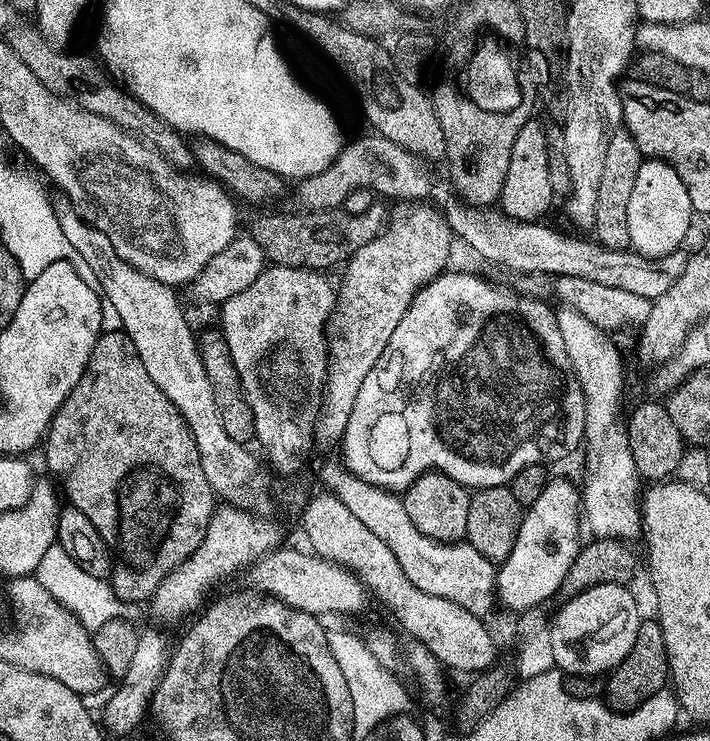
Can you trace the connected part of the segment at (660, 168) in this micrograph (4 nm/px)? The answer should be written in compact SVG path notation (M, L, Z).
M660 158L641 161L638 175L630 194L629 223L631 247L646 257L664 257L677 251L694 219L689 192L676 172L675 167Z

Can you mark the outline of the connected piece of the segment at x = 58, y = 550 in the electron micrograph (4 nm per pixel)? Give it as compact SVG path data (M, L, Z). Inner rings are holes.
M58 542L52 544L46 554L42 554L42 562L38 562L34 575L37 585L41 589L45 588L48 591L45 593L71 612L84 628L95 630L106 622L129 615L129 605L117 598L111 583L94 578L94 574L86 574L86 570L82 570L82 566L78 566L78 562L74 562L74 558L70 558L70 554L66 554Z

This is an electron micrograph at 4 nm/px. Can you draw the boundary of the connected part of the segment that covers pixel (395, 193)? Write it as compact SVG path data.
M367 134L368 136L360 136L357 140L352 140L343 145L340 153L334 158L334 162L326 169L313 176L305 176L299 181L300 200L304 203L303 207L309 212L330 212L341 207L343 200L352 190L359 188L367 188L371 190L377 197L389 196L390 199L396 200L392 202L424 202L427 196L432 192L432 176L428 173L429 165L424 160L415 156L398 146L394 142L390 142L390 138L385 136L377 136L375 134Z

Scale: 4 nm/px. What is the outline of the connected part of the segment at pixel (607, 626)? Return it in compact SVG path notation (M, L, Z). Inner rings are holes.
M599 584L565 599L560 613L550 621L556 667L569 676L611 673L630 654L642 619L640 608L622 584Z

